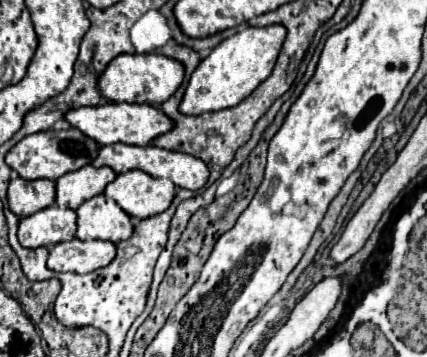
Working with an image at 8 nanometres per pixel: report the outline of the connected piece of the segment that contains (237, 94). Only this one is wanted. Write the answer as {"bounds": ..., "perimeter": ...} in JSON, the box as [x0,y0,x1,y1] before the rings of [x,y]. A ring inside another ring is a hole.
{"bounds":[180,24,286,114],"perimeter":[[[272,24],[264,28],[242,28],[234,36],[222,40],[210,56],[206,56],[194,70],[184,98],[180,102],[180,112],[184,114],[206,114],[222,108],[232,108],[252,94],[274,70],[278,54],[286,38],[286,28],[282,24]]]}

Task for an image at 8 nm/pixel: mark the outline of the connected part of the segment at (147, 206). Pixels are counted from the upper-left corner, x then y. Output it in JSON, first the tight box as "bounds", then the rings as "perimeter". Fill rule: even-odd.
{"bounds":[104,170,176,218],"perimeter":[[[130,170],[130,172],[118,174],[116,180],[106,186],[104,196],[116,200],[122,206],[122,210],[128,212],[132,218],[150,218],[150,216],[156,216],[156,214],[164,212],[172,204],[174,196],[176,196],[176,186],[172,184],[172,180],[152,178],[146,172]]]}

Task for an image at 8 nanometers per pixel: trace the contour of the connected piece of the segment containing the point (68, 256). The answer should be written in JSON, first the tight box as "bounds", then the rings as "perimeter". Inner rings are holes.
{"bounds":[48,240,116,274],"perimeter":[[[68,240],[50,248],[48,268],[54,272],[88,274],[108,266],[116,258],[116,244],[106,240]]]}

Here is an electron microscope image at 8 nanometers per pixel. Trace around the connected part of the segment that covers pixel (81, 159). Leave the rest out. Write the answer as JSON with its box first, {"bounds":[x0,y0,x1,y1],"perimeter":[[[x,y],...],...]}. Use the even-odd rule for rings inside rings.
{"bounds":[6,128,98,180],"perimeter":[[[66,128],[66,130],[46,130],[38,134],[30,134],[22,138],[8,154],[6,162],[12,170],[16,170],[26,180],[38,180],[38,178],[50,178],[58,180],[62,174],[78,170],[86,164],[92,164],[98,156],[98,142],[80,132],[78,128]]]}

